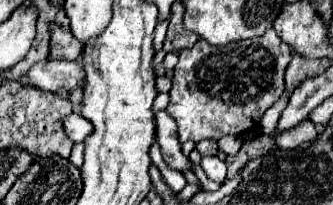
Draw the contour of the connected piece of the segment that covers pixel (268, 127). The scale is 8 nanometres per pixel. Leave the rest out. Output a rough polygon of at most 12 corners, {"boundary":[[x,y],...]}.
{"boundary":[[292,92],[284,94],[260,120],[262,133],[274,132]]}

